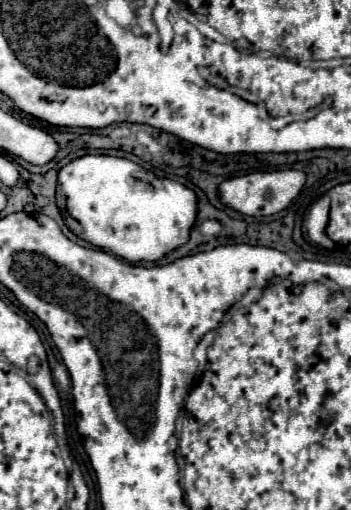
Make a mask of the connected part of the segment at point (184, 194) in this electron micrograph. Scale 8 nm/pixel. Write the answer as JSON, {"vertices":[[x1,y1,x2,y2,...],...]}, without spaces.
{"vertices":[[92,154,68,162,58,172,56,206,60,208,64,220,72,220,66,224,78,238,90,242,96,248,108,250,128,262,158,262,166,258,170,252,174,252,190,240,190,230,196,224,198,216,198,196,188,186,142,170,128,158]]}

